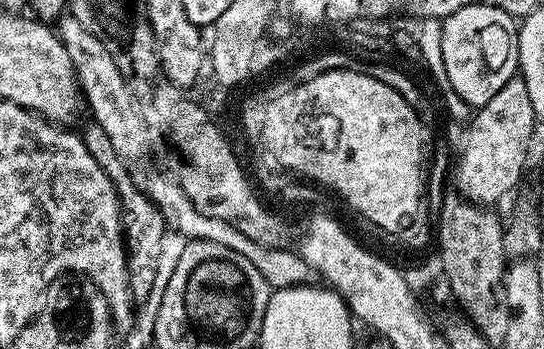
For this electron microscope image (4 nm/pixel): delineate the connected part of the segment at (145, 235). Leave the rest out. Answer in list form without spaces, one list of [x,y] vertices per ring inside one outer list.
[[[97,122],[90,124],[85,131],[83,130],[82,137],[92,158],[95,158],[101,168],[113,179],[118,197],[121,198],[122,224],[128,253],[130,295],[135,303],[141,304],[148,298],[154,285],[162,251],[162,238],[168,231],[168,225],[161,210],[145,192],[135,185],[129,169],[123,163],[115,146],[112,145],[112,140],[108,138],[104,128]]]

